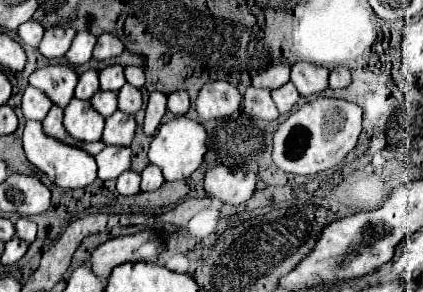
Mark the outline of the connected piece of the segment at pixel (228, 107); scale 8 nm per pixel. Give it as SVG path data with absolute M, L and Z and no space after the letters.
M223 80L207 82L199 96L197 96L197 112L199 120L211 120L211 118L225 118L231 116L241 106L241 94L235 86Z

